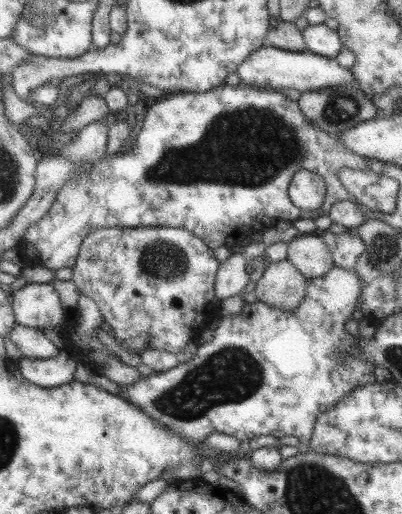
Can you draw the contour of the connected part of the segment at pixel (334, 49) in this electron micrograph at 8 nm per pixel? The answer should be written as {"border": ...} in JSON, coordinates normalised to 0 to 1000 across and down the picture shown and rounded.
{"border":[[[808,47],[771,49],[749,64],[764,89],[761,97],[803,111],[836,113],[856,91],[841,60],[816,54]]]}

